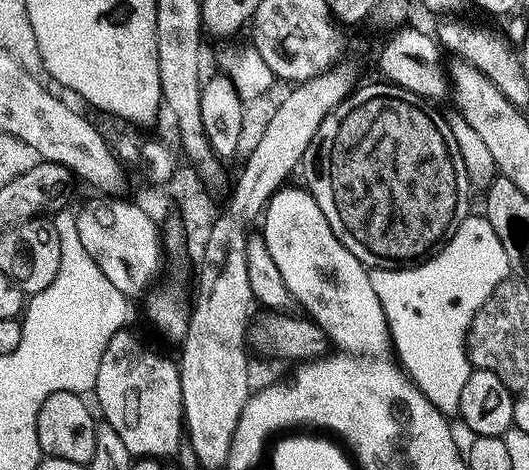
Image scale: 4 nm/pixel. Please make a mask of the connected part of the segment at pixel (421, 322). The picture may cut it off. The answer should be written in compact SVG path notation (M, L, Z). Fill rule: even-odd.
M484 215L469 217L460 225L461 222L440 252L424 263L404 269L375 269L369 274L371 287L375 287L375 295L379 295L379 303L387 317L389 336L400 364L421 394L446 415L460 414L459 399L463 399L463 387L467 387L467 379L475 372L467 348L473 322L488 306L494 291L511 277L507 251L503 251L503 243L499 235L495 235L495 227L491 227L489 218Z

